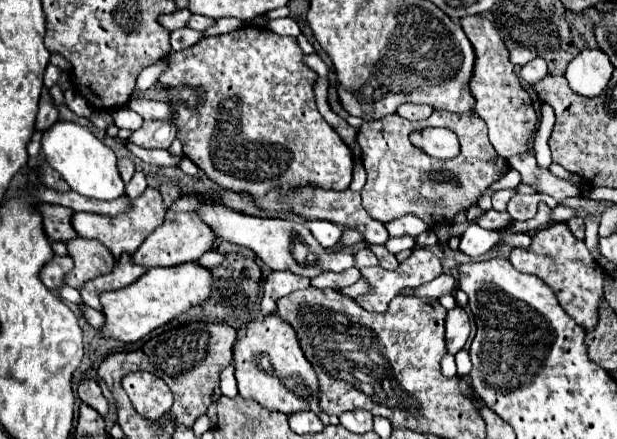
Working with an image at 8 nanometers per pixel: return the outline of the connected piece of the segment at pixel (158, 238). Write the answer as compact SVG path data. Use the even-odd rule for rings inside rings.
M185 193L179 195L173 205L169 207L165 215L165 223L159 225L147 239L145 243L133 253L135 263L143 267L171 267L171 265L181 265L181 263L195 263L205 251L213 247L215 233L203 219L199 219L199 203L221 203L221 193L211 195L211 193Z

